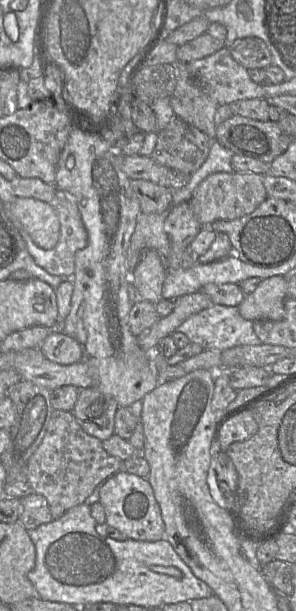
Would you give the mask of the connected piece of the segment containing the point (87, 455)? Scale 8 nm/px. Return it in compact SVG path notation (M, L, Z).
M54 410L50 422L48 424L46 433L44 435L44 438L41 444L39 445L39 447L36 449L34 454L29 459L29 462L27 464L27 481L29 482L29 484L31 485L31 487L36 493L41 494L46 498L51 511L51 515L54 520L60 518L71 508L83 504L84 502L89 502L93 498L93 496L95 496L95 491L98 489L98 487L106 479L108 479L116 472L120 471L122 468L123 468L123 461L119 460L114 456L109 455L103 448L103 441L100 441L98 438L93 437L87 434L86 432L84 432L84 430L81 428L81 426L79 425L79 423L75 419L71 411Z

